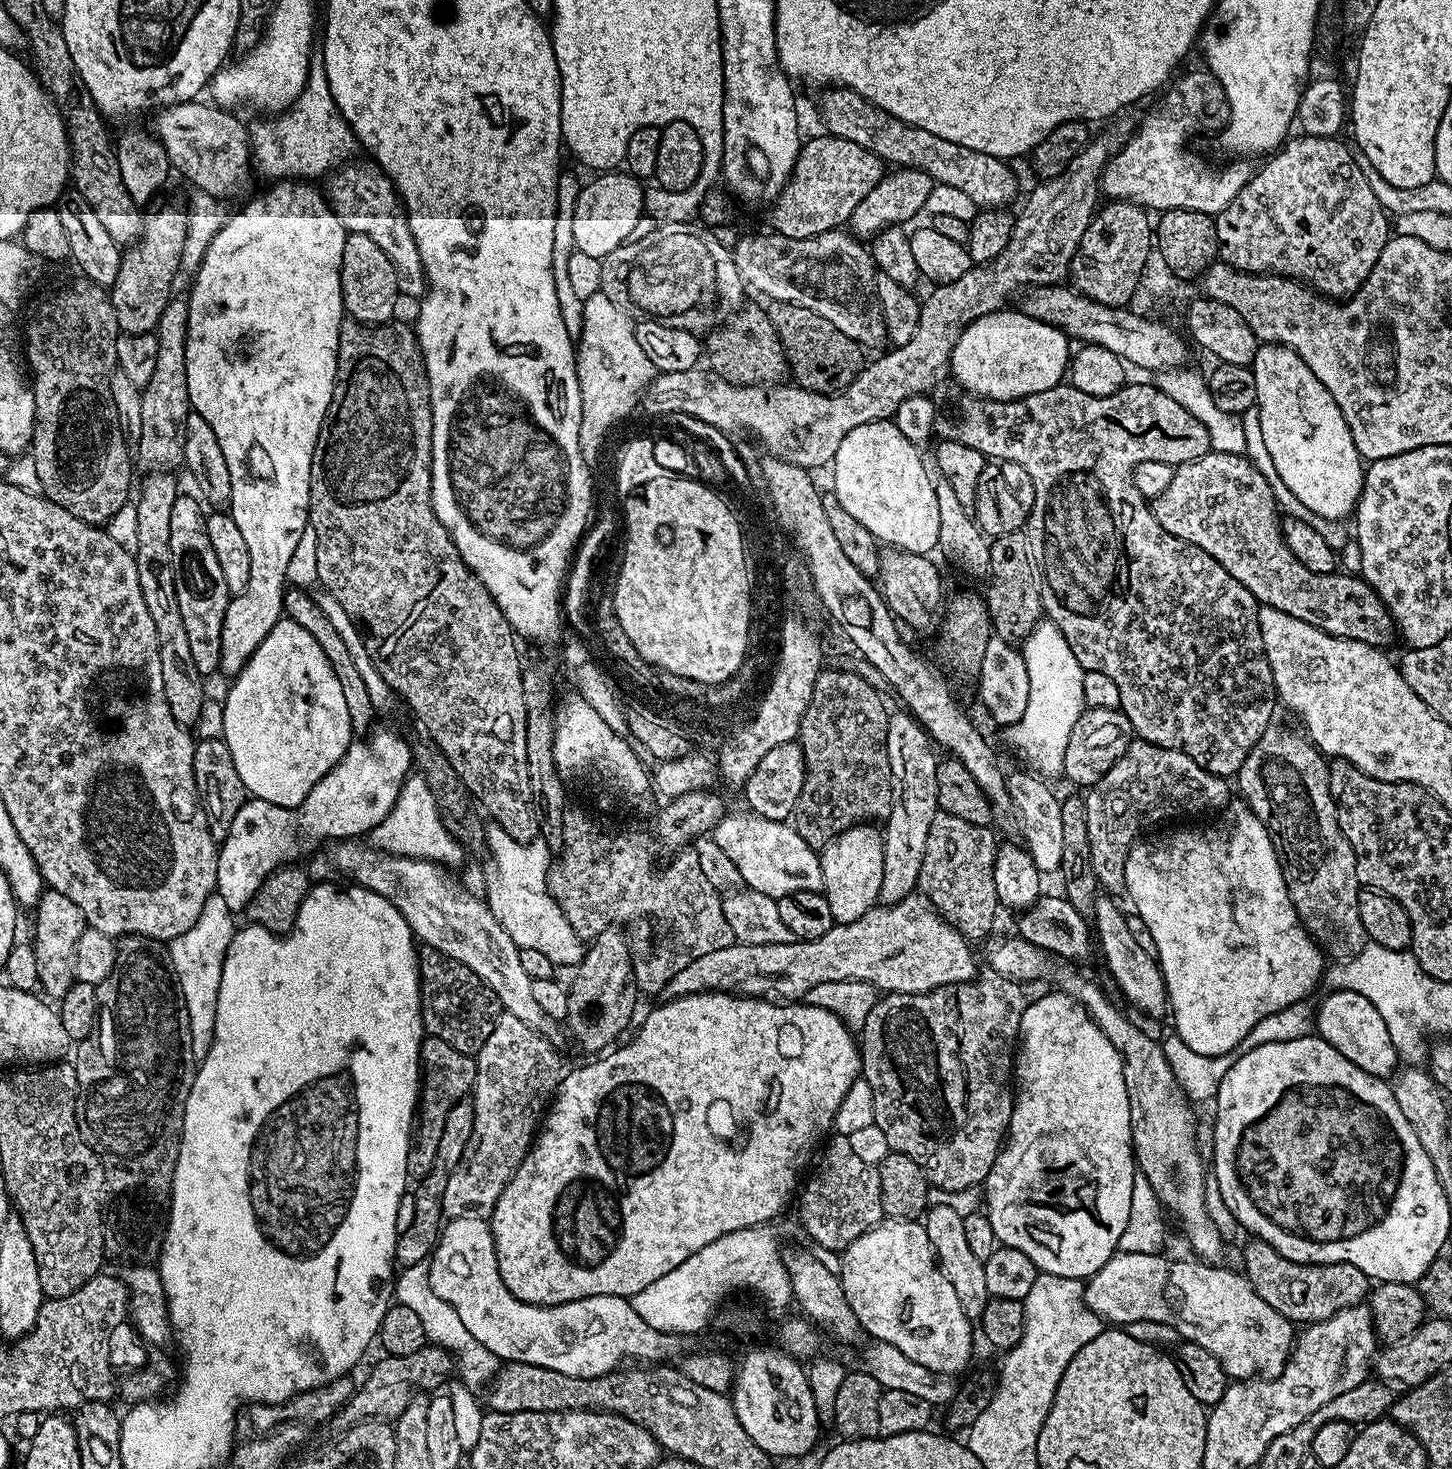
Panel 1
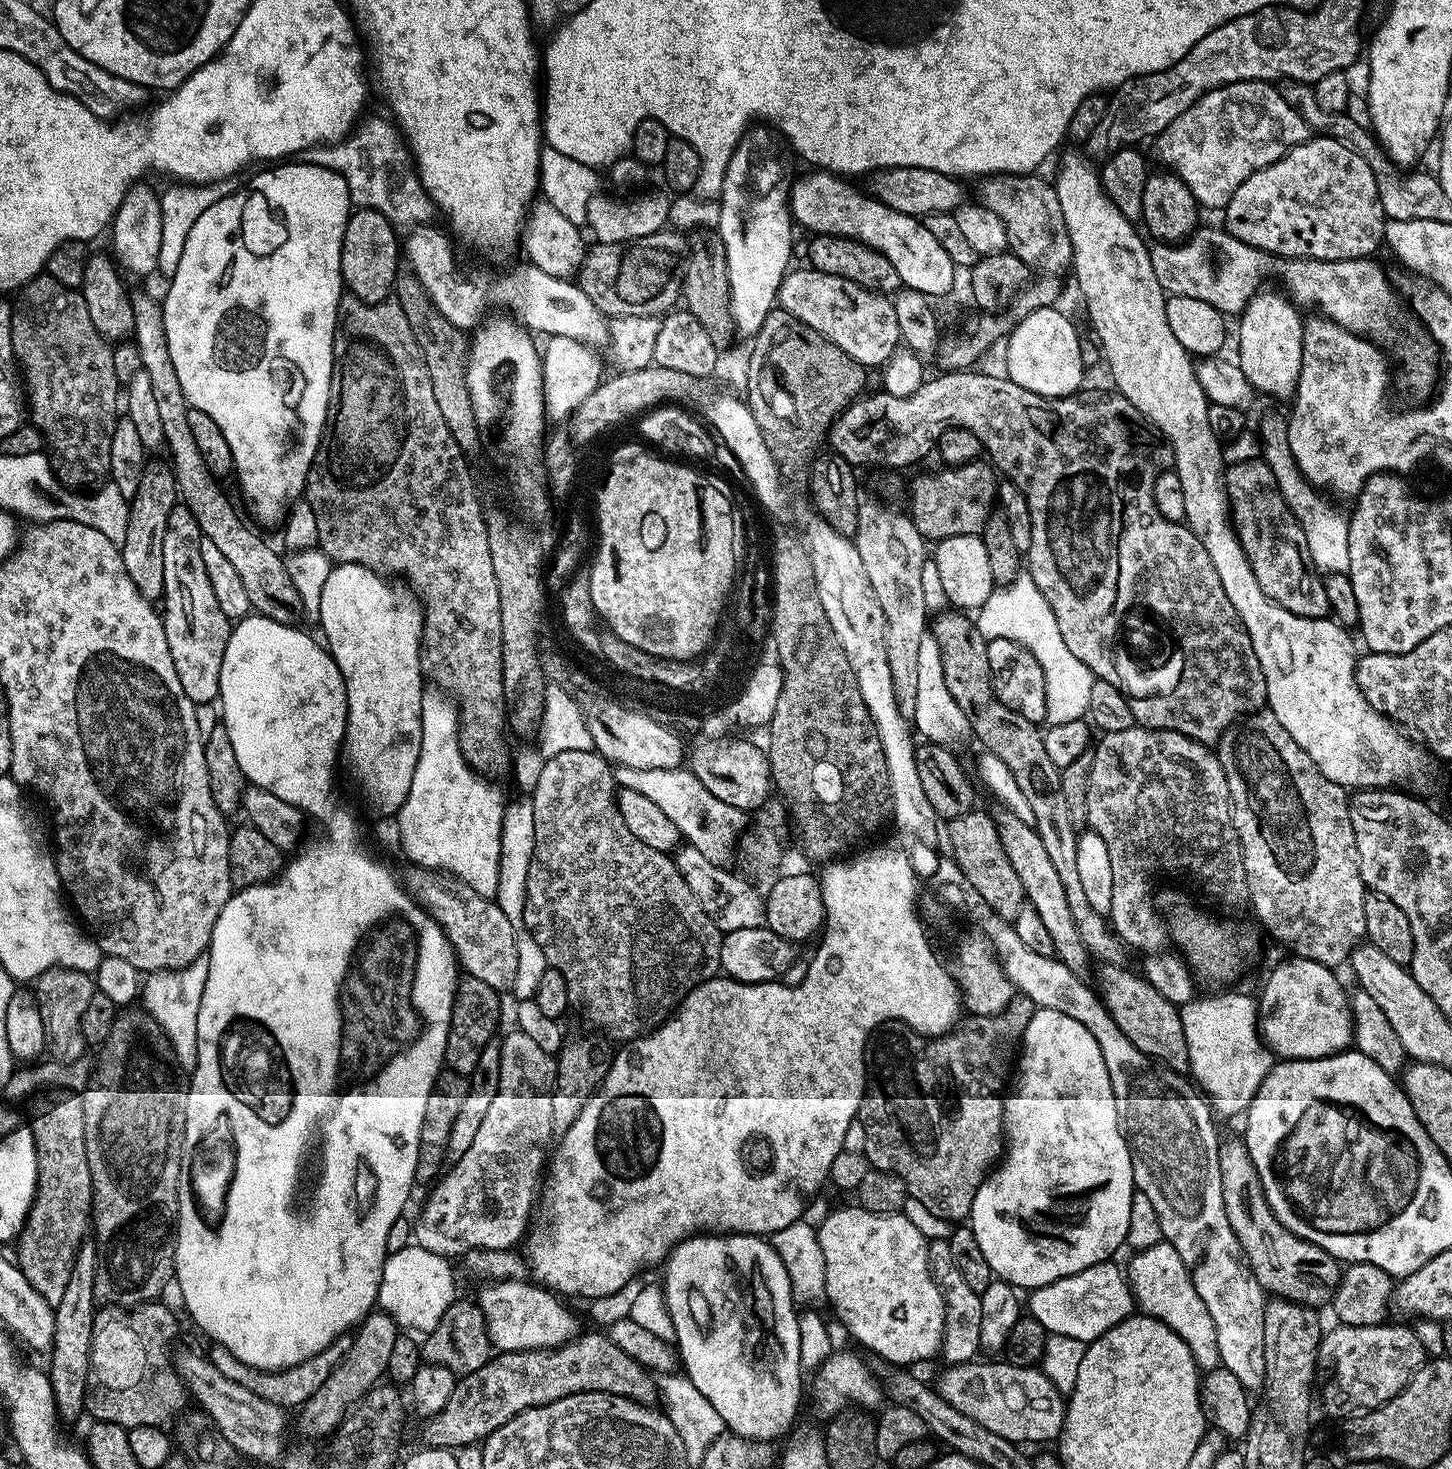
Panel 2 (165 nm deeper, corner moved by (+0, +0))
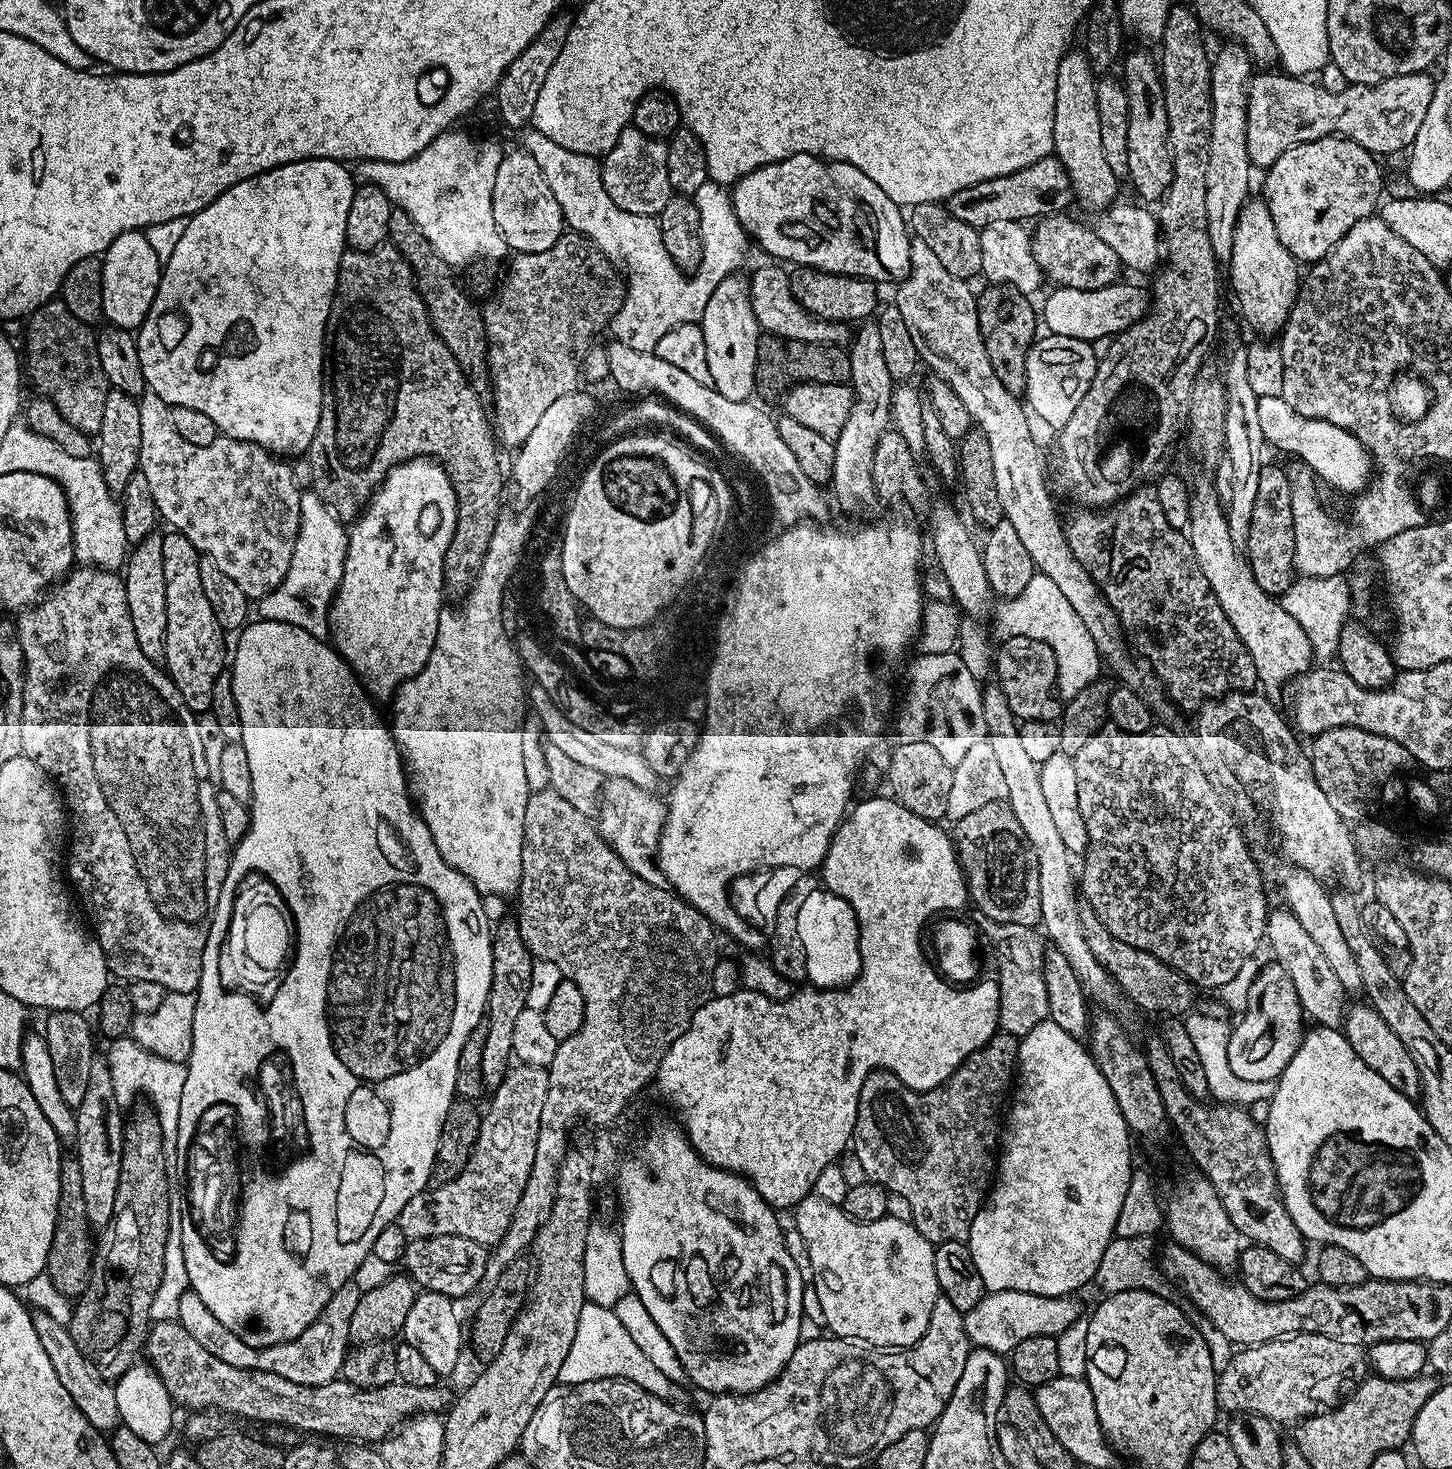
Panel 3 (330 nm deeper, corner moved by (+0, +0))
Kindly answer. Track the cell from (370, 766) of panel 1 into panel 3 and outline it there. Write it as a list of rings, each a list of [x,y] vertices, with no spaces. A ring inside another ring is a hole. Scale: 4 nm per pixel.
[[[417,458],[405,460],[404,463],[388,471],[388,479],[372,493],[372,499],[366,505],[366,511],[351,525],[348,534],[348,553],[344,563],[344,573],[340,589],[332,599],[328,622],[330,625],[330,640],[341,658],[352,668],[352,673],[360,679],[364,685],[364,691],[373,701],[391,701],[401,686],[414,674],[418,674],[426,666],[430,654],[434,650],[434,642],[438,638],[438,618],[445,607],[444,601],[444,559],[446,550],[450,546],[450,538],[454,538],[454,526],[456,525],[456,491],[446,474],[446,470],[435,460]]]

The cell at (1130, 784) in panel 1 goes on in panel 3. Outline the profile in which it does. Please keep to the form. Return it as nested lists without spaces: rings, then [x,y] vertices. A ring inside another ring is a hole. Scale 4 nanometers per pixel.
[[[1105,726],[1099,728],[1090,738],[1086,738],[1086,742],[1082,742],[1082,750],[1074,754],[1078,774],[1078,810],[1084,819],[1089,843],[1086,849],[1088,861],[1084,864],[1084,876],[1082,872],[1078,884],[1087,907],[1093,908],[1098,918],[1104,920],[1104,925],[1110,930],[1110,934],[1114,934],[1114,938],[1122,942],[1130,942],[1130,946],[1138,946],[1138,950],[1146,950],[1154,954],[1154,958],[1166,962],[1174,970],[1181,972],[1197,989],[1219,990],[1238,973],[1242,962],[1257,955],[1256,947],[1265,939],[1264,927],[1268,924],[1270,903],[1268,904],[1268,896],[1264,893],[1264,880],[1260,877],[1260,868],[1256,865],[1255,858],[1248,853],[1249,841],[1245,833],[1226,804],[1224,809],[1223,802],[1216,797],[1216,792],[1212,789],[1213,781],[1210,776],[1208,781],[1207,774],[1200,769],[1191,746],[1178,733],[1172,732],[1176,730],[1156,731],[1130,734],[1115,726]]]

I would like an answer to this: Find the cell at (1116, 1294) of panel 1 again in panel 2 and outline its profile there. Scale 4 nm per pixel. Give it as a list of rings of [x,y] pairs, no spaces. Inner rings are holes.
[[[1116,1262],[1095,1264],[1073,1276],[1058,1278],[1058,1282],[1031,1289],[1032,1297],[1026,1300],[1027,1315],[1042,1322],[1044,1331],[1053,1336],[1091,1342],[1106,1334],[1134,1312],[1132,1286],[1125,1269],[1112,1263]]]

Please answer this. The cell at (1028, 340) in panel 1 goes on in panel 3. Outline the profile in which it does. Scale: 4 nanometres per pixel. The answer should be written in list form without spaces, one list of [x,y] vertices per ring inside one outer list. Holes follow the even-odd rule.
[[[1056,334],[1043,336],[1033,343],[1027,354],[1024,398],[1034,416],[1036,414],[1044,423],[1054,427],[1054,430],[1059,430],[1064,428],[1089,390],[1090,382],[1097,373],[1099,357],[1093,350],[1095,347],[1086,341]]]

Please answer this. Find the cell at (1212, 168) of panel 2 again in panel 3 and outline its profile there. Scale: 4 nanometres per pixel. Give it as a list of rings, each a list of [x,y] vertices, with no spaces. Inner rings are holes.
[[[1261,71],[1248,82],[1246,142],[1251,163],[1267,170],[1286,150],[1327,136],[1347,136],[1377,158],[1391,152],[1403,153],[1411,149],[1418,126],[1430,110],[1436,89],[1436,80],[1430,77],[1428,72],[1415,72],[1381,84],[1349,84],[1342,94],[1330,94],[1308,78]]]

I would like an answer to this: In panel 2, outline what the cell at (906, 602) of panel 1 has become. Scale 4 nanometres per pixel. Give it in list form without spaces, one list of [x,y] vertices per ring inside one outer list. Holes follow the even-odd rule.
[[[963,611],[940,612],[931,621],[930,634],[938,642],[938,650],[942,650],[942,674],[946,677],[946,686],[962,714],[966,714],[975,743],[980,743],[985,753],[994,755],[1010,770],[1023,798],[1034,812],[1036,833],[1046,845],[1050,863],[1066,889],[1066,903],[1074,917],[1074,926],[1078,926],[1078,938],[1082,938],[1089,957],[1096,959],[1097,956],[1097,961],[1105,964],[1120,964],[1125,952],[1122,941],[1112,931],[1105,913],[1090,906],[1078,875],[1078,826],[1070,818],[1070,806],[1066,806],[1066,798],[1062,795],[1061,769],[1054,766],[1054,761],[1046,755],[1043,731],[1034,722],[1022,718],[1022,714],[1014,714],[1010,706],[1000,701],[992,685],[988,640]]]

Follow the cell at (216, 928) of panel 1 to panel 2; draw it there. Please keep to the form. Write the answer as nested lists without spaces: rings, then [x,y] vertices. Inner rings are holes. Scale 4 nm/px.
[[[202,955],[186,967],[149,973],[140,991],[140,1000],[144,1002],[143,1009],[160,1025],[165,1039],[169,1042],[175,1063],[181,1071],[188,1074],[197,1066],[198,1009],[208,977],[209,960],[207,955]]]

